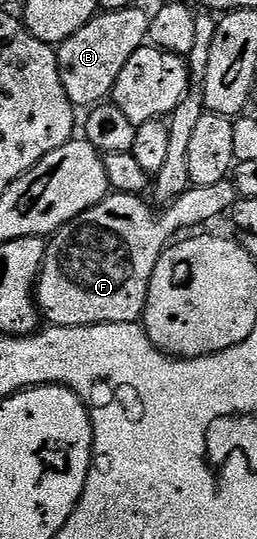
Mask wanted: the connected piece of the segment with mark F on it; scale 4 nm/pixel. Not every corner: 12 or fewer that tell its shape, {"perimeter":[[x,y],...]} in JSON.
{"perimeter":[[229,179],[153,213],[113,191],[52,234],[53,327],[132,325],[170,242],[224,218]]}

